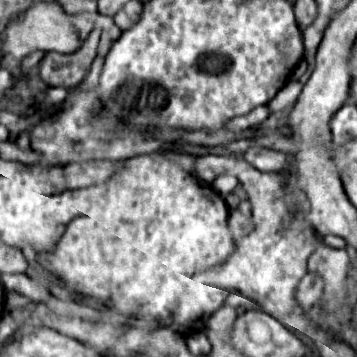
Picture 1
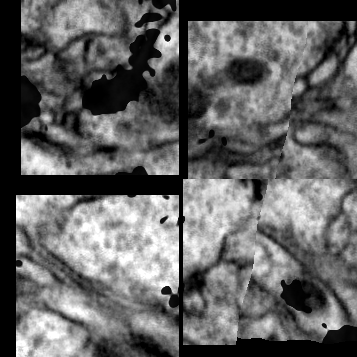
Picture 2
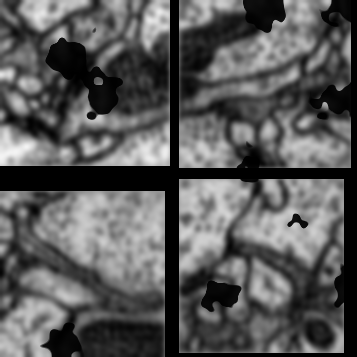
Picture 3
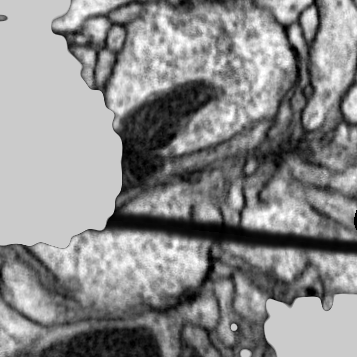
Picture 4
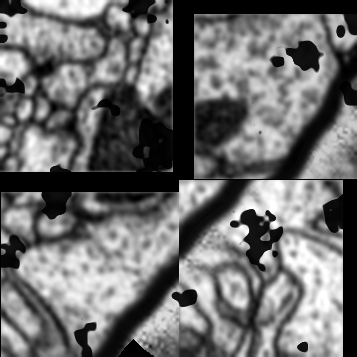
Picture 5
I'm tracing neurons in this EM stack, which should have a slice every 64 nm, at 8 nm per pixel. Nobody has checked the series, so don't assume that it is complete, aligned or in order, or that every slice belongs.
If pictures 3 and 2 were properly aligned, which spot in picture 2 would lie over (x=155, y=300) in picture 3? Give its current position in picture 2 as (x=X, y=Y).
(x=159, y=316)

